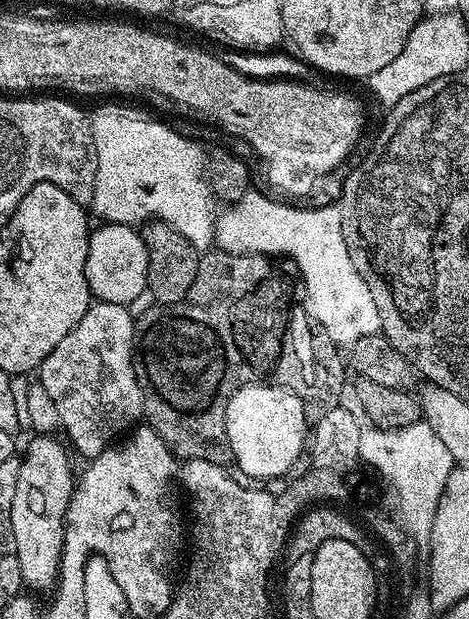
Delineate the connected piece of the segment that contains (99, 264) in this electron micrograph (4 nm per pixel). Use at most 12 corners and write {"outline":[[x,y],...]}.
{"outline":[[131,225],[90,232],[96,300],[130,305],[147,288],[147,247]]}

